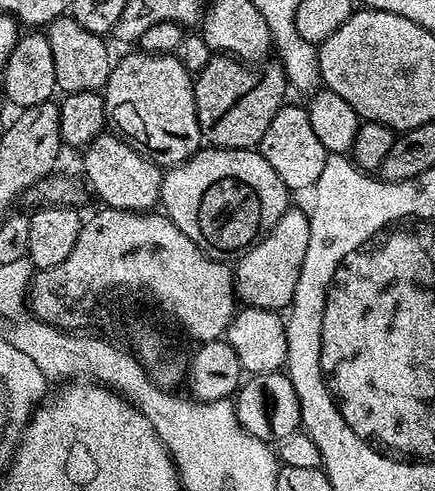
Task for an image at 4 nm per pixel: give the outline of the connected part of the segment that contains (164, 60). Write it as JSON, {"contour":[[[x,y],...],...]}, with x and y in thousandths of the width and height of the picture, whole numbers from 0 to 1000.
{"contour":[[[303,102],[297,114],[269,120],[257,134],[257,149],[239,169],[239,234],[274,275],[292,281],[333,320],[370,338],[423,334],[464,299],[455,232],[448,216],[446,155],[409,126],[400,110],[366,114],[359,106]]]}

